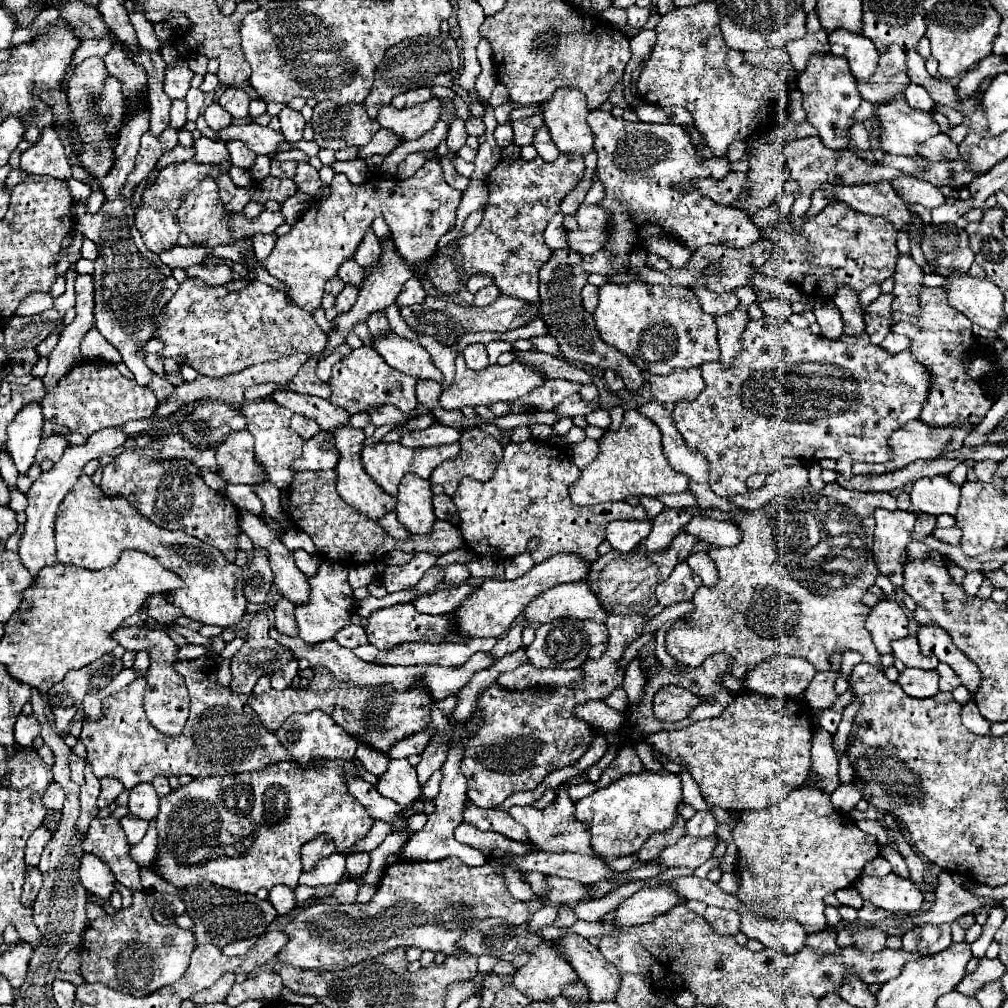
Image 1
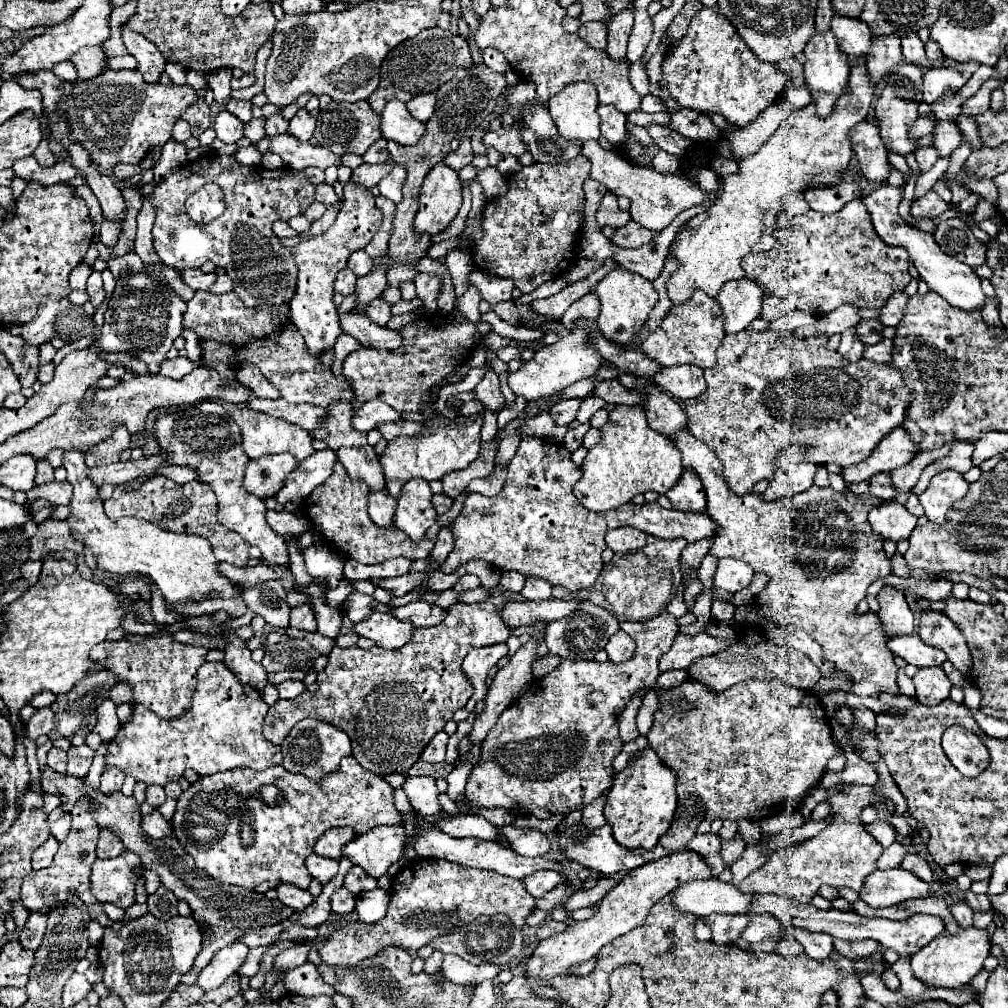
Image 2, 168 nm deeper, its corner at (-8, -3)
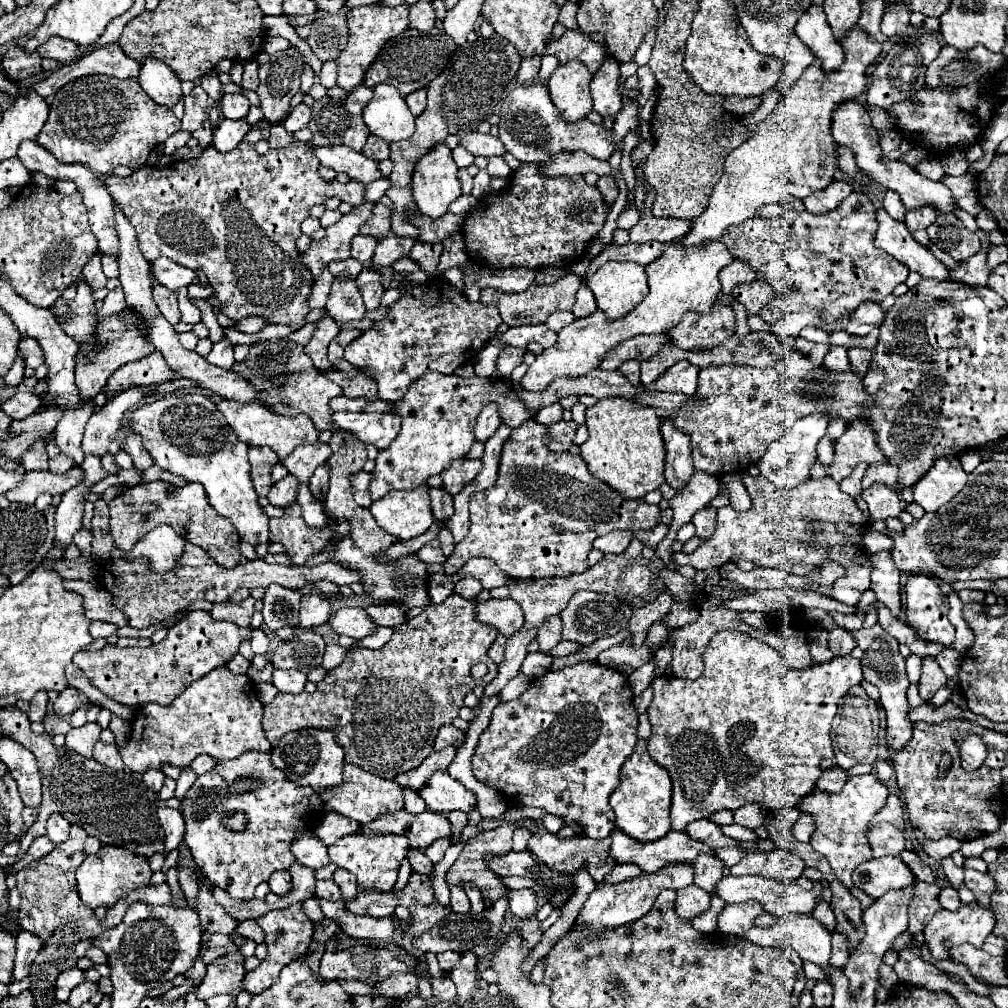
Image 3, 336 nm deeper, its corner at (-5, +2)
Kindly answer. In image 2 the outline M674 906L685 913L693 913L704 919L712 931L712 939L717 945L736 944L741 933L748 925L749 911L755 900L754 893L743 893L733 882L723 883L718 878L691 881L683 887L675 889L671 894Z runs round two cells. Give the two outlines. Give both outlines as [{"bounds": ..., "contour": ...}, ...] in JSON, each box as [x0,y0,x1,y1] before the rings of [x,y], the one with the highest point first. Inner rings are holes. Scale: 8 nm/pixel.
[{"bounds":[671,878,756,918],"contour":[[[709,878],[684,884],[671,896],[679,910],[701,918],[714,913],[747,915],[756,895],[743,893],[733,882],[723,883],[718,878]]]},{"bounds":[701,913,749,945],"contour":[[[714,913],[701,917],[712,931],[712,939],[717,945],[736,944],[736,940],[741,937],[741,933],[748,925],[749,914],[732,915]]]}]

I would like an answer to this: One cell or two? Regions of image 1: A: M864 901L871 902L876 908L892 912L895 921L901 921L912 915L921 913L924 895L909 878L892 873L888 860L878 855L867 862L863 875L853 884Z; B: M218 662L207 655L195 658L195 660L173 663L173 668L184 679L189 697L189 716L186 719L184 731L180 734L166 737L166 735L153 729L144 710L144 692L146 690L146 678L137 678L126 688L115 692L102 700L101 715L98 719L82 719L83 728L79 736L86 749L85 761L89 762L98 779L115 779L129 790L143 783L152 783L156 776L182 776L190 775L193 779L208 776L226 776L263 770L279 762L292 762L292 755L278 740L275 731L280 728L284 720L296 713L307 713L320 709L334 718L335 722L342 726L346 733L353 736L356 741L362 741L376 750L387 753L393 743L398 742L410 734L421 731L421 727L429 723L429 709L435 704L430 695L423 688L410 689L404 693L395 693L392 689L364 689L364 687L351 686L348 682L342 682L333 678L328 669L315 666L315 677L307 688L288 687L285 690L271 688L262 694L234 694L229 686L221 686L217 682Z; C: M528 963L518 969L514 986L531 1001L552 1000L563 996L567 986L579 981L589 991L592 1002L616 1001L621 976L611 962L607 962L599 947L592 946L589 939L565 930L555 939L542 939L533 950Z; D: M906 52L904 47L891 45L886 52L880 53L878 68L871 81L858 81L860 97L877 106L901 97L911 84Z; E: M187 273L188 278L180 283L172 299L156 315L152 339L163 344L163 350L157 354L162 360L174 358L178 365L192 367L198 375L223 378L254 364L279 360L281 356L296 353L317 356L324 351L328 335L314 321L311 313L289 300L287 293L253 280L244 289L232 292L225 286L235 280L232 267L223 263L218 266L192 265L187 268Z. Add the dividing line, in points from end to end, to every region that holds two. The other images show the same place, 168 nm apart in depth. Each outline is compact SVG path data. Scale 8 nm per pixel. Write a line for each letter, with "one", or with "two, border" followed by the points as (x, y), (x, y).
A: two, border (891, 873), (881, 877), (863, 875)
B: two, border (249, 695), (247, 701), (251, 709), (259, 720), (274, 732)
C: two, border (550, 940), (550, 944), (555, 951), (575, 972), (577, 980)
D: one
E: two, border (188, 277), (200, 277), (209, 284), (224, 286)

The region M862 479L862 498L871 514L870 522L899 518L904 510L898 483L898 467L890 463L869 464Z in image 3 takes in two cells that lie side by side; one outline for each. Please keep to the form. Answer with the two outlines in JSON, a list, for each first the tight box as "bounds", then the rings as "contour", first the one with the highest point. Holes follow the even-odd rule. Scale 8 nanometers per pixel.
[{"bounds":[862,463,900,491],"contour":[[[890,463],[869,464],[862,479],[862,488],[867,489],[875,484],[882,484],[895,491],[900,491],[898,467]]]},{"bounds":[861,484,904,522],"contour":[[[875,484],[862,490],[861,496],[871,514],[870,522],[899,518],[899,514],[904,510],[900,493],[882,484]]]}]

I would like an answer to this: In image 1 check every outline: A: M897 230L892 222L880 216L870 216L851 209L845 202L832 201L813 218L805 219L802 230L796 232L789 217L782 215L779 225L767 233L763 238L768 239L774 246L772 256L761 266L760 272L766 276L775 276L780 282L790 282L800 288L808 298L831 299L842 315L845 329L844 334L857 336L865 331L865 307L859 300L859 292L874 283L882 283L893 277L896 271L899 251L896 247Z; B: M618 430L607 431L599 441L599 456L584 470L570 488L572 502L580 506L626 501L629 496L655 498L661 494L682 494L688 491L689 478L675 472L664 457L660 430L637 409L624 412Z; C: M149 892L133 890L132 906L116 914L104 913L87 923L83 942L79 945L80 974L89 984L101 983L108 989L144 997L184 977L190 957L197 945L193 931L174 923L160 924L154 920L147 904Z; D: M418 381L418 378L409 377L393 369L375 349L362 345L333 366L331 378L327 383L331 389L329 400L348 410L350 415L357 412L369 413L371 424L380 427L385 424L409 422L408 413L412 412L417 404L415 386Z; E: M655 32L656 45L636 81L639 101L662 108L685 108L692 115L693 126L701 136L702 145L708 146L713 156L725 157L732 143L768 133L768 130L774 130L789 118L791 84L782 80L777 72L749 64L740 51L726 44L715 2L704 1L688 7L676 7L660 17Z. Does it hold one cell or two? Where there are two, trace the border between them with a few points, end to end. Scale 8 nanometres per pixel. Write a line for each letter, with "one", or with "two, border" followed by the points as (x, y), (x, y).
A: two, border (858, 293), (850, 285), (841, 285), (831, 298)
B: one
C: one
D: two, border (369, 412), (376, 406), (391, 404), (407, 414)
E: one

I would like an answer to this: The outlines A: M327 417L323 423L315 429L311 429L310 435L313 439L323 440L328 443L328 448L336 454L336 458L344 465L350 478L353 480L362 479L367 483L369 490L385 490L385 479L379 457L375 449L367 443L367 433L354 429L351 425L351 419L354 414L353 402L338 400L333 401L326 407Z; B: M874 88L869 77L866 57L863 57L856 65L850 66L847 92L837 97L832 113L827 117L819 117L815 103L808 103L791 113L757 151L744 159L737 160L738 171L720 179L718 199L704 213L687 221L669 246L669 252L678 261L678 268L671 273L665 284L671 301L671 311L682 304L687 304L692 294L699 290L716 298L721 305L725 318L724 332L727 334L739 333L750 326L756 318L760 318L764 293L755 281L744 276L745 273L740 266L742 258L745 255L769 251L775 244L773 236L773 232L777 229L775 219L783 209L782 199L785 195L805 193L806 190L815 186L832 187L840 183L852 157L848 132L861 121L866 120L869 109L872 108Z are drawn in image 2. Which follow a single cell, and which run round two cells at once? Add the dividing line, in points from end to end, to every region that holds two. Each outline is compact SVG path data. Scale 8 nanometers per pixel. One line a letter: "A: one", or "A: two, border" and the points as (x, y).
A: one
B: two, border (743, 276), (728, 280), (721, 287), (716, 297)

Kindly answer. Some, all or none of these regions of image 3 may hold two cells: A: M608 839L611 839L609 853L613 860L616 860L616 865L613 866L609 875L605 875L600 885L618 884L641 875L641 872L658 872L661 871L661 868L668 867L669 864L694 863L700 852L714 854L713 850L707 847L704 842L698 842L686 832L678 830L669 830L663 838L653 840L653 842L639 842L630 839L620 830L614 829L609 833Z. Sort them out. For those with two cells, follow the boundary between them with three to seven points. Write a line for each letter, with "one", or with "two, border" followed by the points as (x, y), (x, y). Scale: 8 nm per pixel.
A: two, border (616, 864), (634, 863), (642, 871)

